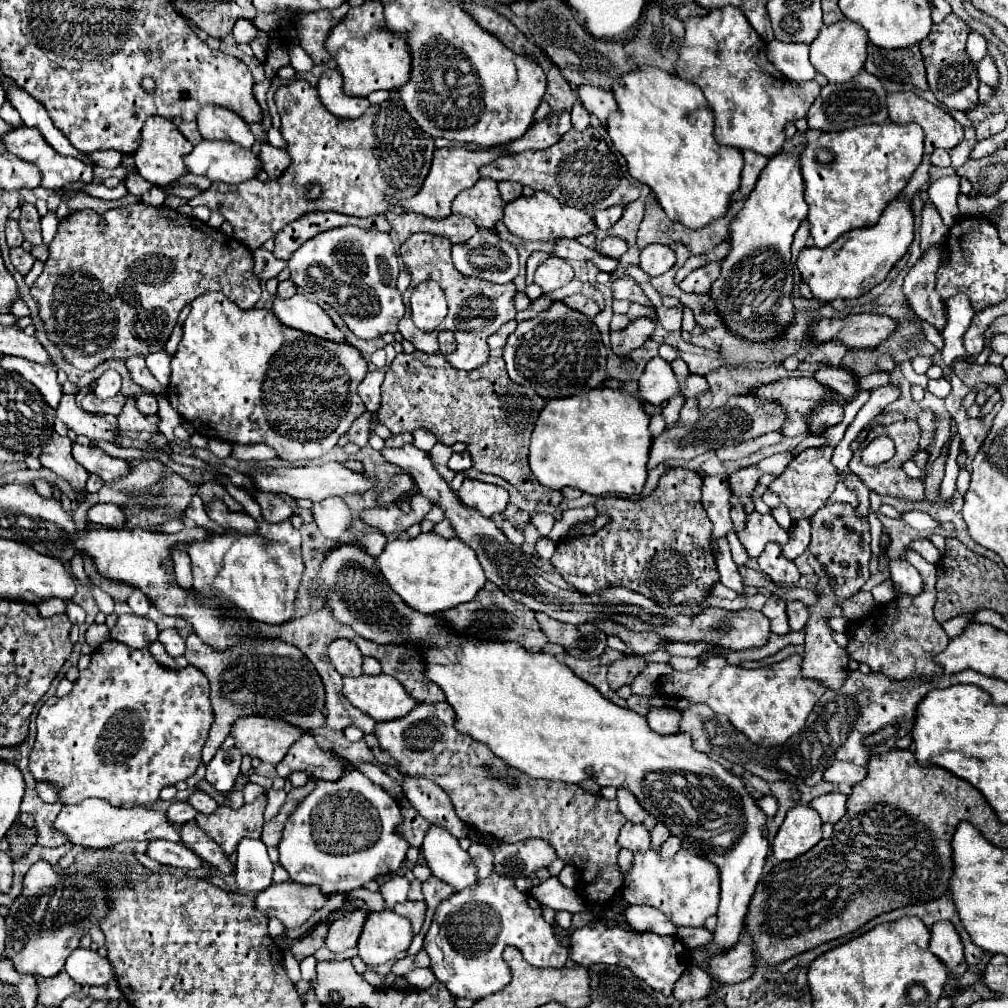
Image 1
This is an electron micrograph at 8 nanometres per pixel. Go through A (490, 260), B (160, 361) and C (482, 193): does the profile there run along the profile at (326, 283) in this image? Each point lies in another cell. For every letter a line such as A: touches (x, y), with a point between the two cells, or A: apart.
A: apart
B: apart
C: apart

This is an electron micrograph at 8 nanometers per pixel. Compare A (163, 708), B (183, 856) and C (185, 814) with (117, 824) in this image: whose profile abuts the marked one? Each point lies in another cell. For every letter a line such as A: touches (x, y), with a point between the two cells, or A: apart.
A: touches (107, 802)
B: touches (163, 840)
C: touches (170, 822)

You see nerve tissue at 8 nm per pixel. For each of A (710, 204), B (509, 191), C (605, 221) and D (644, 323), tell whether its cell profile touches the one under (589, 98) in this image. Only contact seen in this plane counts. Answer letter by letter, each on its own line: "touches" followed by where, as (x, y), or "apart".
A: touches (617, 106)
B: apart
C: apart
D: apart

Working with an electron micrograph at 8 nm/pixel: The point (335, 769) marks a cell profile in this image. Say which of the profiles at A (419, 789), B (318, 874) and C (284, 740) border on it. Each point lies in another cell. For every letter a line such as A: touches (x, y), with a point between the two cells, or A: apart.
A: apart
B: touches (330, 780)
C: touches (288, 749)

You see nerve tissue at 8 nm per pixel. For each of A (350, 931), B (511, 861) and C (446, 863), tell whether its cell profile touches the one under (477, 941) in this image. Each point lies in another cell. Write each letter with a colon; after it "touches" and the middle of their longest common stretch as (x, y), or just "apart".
A: apart
B: touches (504, 875)
C: touches (469, 887)

